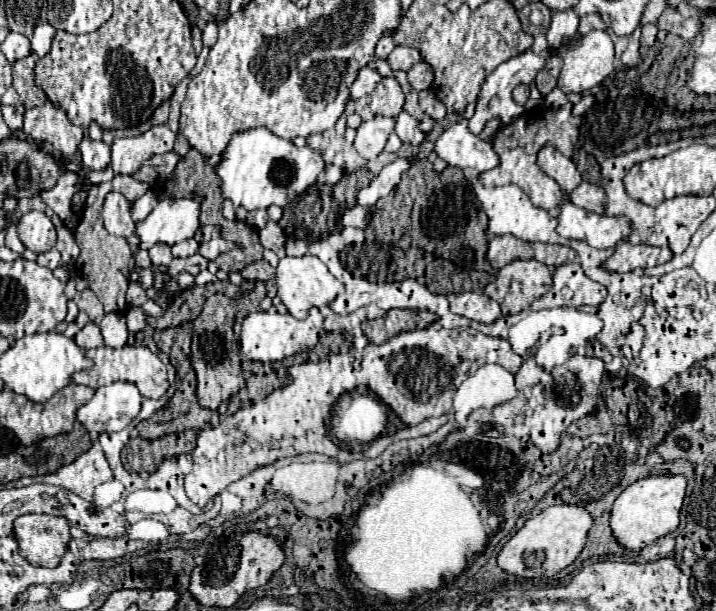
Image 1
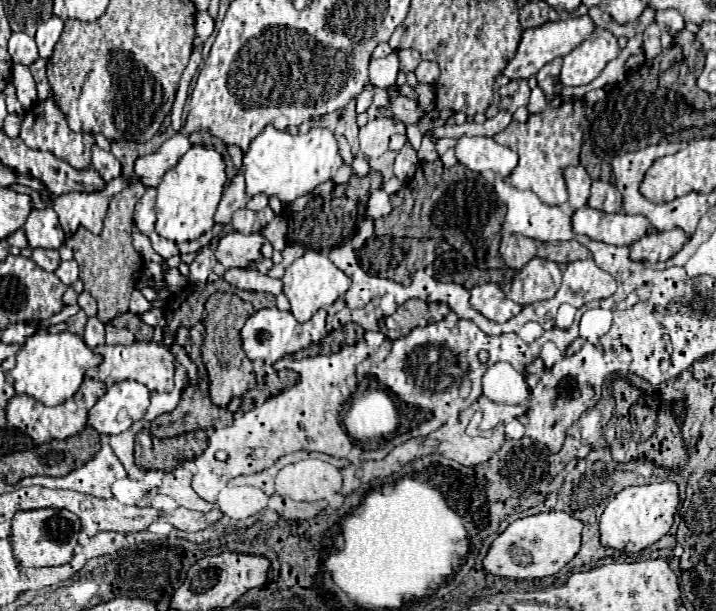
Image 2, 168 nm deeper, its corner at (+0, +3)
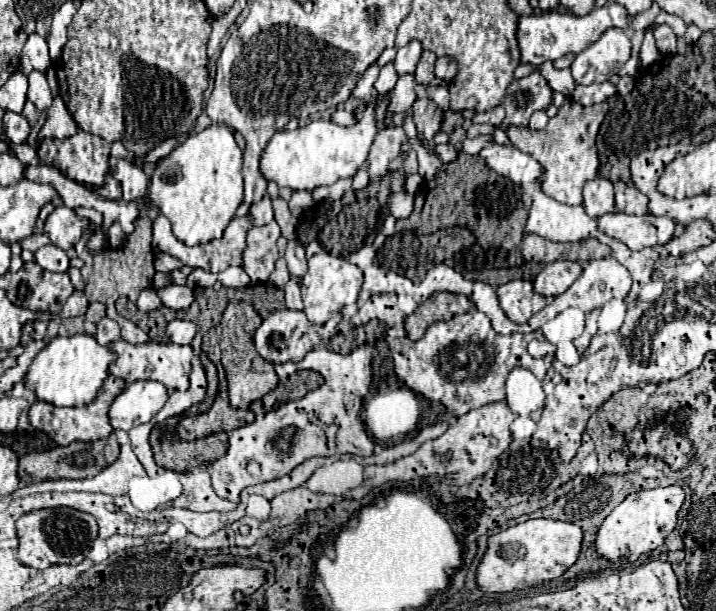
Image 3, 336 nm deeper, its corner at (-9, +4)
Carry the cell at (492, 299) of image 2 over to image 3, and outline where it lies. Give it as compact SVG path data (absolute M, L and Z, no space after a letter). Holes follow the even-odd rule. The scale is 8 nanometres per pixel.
M522 279L500 285L498 299L500 299L500 307L514 323L526 323L534 313L544 309L548 303L544 295L534 291L530 281L522 281Z

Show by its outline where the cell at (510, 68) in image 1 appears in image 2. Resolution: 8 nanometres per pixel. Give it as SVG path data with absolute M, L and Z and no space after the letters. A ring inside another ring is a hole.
M585 14L585 16L579 16L579 18L561 18L557 22L547 22L539 28L529 28L523 32L523 38L519 42L519 48L517 48L517 54L515 58L505 66L503 70L503 76L507 76L509 80L527 80L529 76L535 76L547 62L551 62L553 58L559 58L559 56L565 56L569 54L573 48L577 48L591 32L595 30L595 24L593 20Z

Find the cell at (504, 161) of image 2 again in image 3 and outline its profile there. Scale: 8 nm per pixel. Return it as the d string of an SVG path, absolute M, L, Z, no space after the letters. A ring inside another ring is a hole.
M492 145L488 149L482 149L480 157L498 175L502 175L502 177L506 177L518 185L538 183L538 179L544 173L544 167L536 159L532 159L530 155L522 153L516 147Z

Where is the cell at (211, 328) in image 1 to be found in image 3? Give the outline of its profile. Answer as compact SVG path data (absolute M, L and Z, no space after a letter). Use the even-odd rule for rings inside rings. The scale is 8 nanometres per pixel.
M238 303L238 305L228 305L222 317L222 365L226 369L226 379L228 379L228 395L230 395L230 405L238 409L248 409L252 401L262 399L268 391L272 391L278 385L278 375L270 363L266 363L256 347L254 347L254 331L260 327L262 319L254 311L252 305L248 303Z

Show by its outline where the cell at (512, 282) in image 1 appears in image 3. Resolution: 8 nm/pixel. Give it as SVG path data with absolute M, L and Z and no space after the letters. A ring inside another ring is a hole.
M574 261L548 263L534 279L534 291L538 291L544 297L550 297L550 295L556 297L564 293L580 277L580 273L582 273L582 267L580 263L574 263Z

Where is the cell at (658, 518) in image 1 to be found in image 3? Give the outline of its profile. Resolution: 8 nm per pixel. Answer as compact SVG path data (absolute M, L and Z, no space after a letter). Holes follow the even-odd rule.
M680 485L664 489L646 489L628 495L602 523L596 533L596 551L610 563L636 561L640 555L654 551L676 527L676 515L682 507L684 491Z

